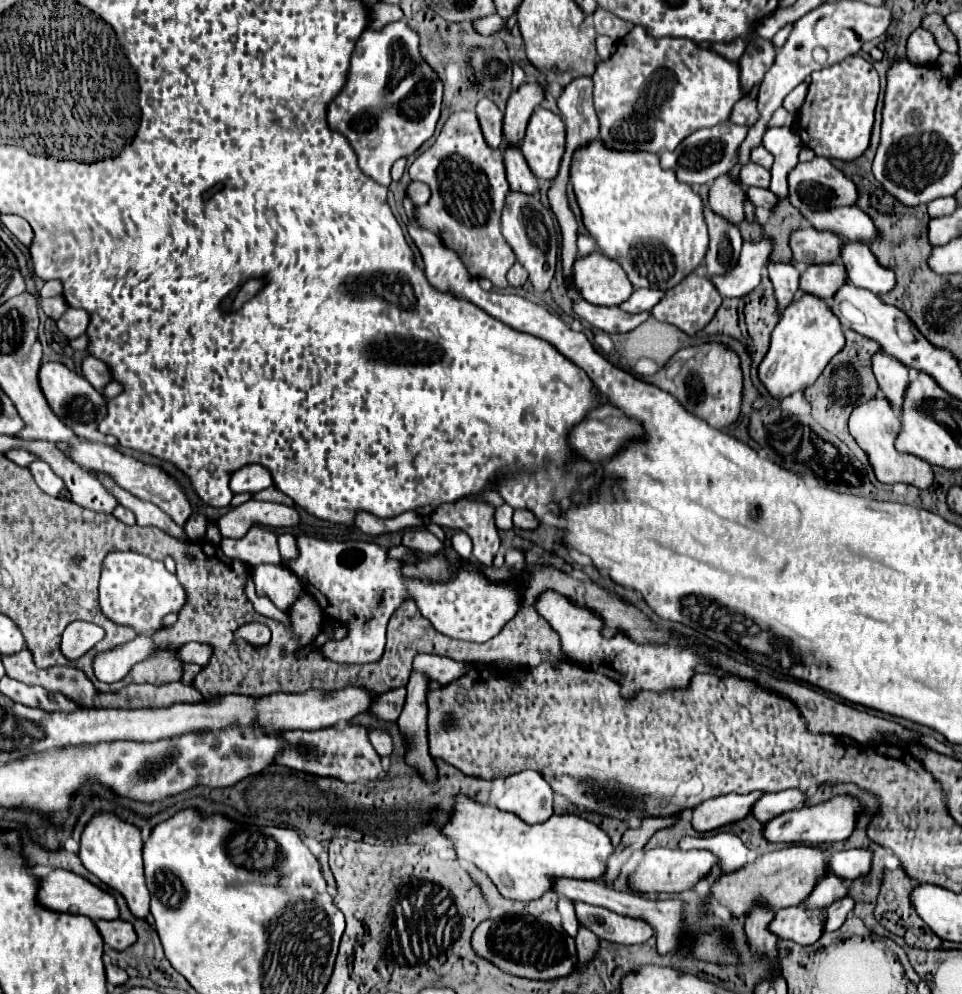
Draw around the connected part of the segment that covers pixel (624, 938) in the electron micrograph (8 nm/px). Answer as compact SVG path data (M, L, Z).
M574 903L578 921L584 921L588 929L592 929L600 939L622 943L622 945L636 945L644 943L652 937L652 927L634 917L624 917L604 907L594 907L588 903Z

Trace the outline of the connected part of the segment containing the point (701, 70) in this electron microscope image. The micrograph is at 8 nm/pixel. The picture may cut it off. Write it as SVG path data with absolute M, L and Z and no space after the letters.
M636 25L626 37L618 41L610 59L598 61L592 79L594 107L600 119L600 139L612 149L636 149L650 153L672 151L692 131L728 121L734 103L744 97L740 67L736 61L720 57L710 49L702 49L688 39L654 39L640 25Z

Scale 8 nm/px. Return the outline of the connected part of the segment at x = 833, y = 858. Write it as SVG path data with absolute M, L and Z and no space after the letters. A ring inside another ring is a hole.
M850 849L832 853L826 863L826 875L842 877L844 881L852 881L856 877L862 877L868 873L872 863L872 853L864 849Z

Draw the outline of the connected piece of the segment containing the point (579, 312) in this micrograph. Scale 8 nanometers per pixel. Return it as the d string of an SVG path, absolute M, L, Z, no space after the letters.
M584 299L572 301L572 309L578 319L606 333L626 333L636 329L640 323L644 323L644 319L648 319L648 313L630 315L630 313L624 313L620 307L598 307Z

